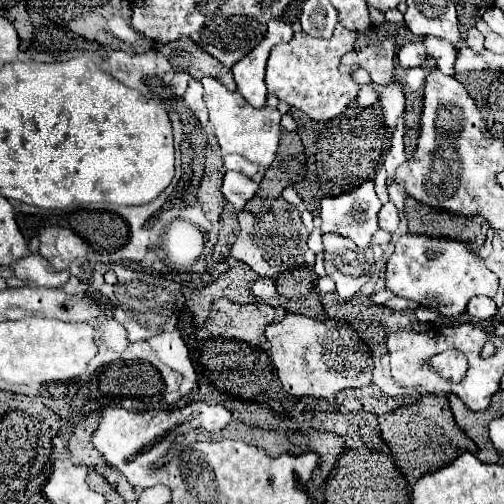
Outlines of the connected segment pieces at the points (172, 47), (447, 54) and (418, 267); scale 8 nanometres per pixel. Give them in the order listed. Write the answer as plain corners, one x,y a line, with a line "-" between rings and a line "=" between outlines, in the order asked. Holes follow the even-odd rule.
178,38
170,44
156,44
156,48
170,60
176,72
188,72
194,78
212,76
220,80
228,90
236,90
232,72
208,52
198,48
190,38
-
196,50
200,50
200,54
196,54
=
428,36
428,52
438,62
438,68
444,74
454,74
452,66
454,66
454,60
456,60
456,48
450,42
446,42
442,38
=
408,232
396,242
394,254
388,258
386,288
400,298
414,300
422,308
436,308
444,316
462,316
470,298
496,296
498,278
468,244

